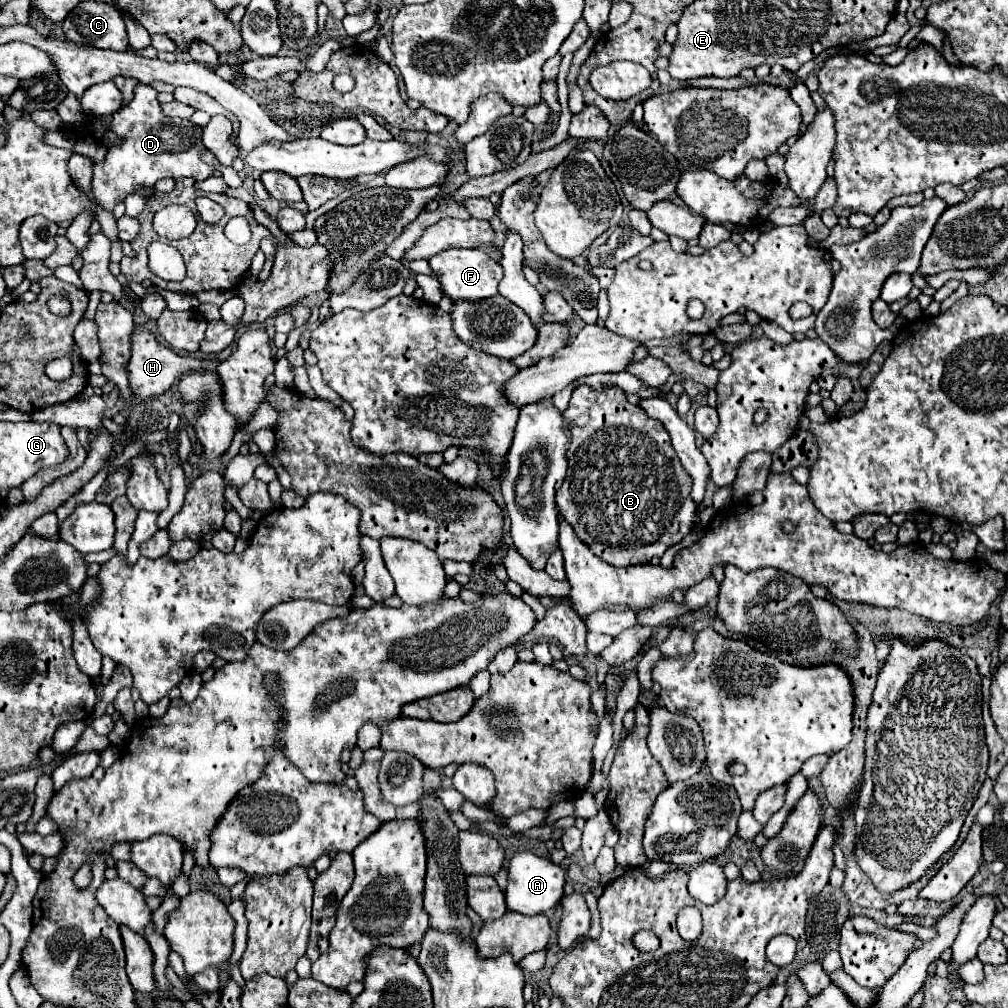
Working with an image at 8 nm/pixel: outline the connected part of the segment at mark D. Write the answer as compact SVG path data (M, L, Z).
M137 84L135 98L123 106L117 114L113 114L111 130L121 138L117 146L107 150L107 156L101 164L93 166L93 198L97 206L105 210L113 210L117 202L123 202L127 194L141 186L155 186L161 178L193 178L205 180L215 168L201 162L201 134L203 128L195 124L185 126L165 126L161 106L157 102L157 90L145 84Z

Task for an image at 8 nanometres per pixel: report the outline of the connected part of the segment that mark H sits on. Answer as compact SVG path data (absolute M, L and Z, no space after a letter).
M137 326L137 330L133 332L133 356L131 356L131 362L129 362L129 384L135 392L133 398L153 398L153 396L159 396L163 394L165 390L169 390L173 386L173 382L185 374L185 370L193 370L199 366L207 366L207 368L217 368L219 362L217 360L195 360L191 356L177 356L175 352L171 352L171 348L165 348L163 342L157 340L157 336L153 332L149 332L145 326Z

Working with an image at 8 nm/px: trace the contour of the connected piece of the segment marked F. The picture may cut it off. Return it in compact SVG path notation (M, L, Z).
M443 250L429 258L429 266L435 274L435 278L441 282L443 292L449 294L451 300L457 298L469 298L469 300L481 300L497 294L499 280L503 278L501 264L493 260L483 250Z

